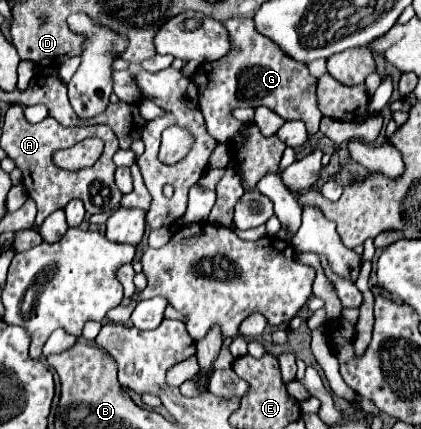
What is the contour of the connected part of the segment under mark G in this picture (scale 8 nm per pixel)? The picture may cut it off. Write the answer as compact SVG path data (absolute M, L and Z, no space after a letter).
M252 18L226 20L234 48L228 56L210 66L202 64L196 72L196 86L200 94L200 110L204 114L206 130L218 142L228 143L237 136L241 127L230 125L230 108L266 106L284 120L302 120L308 134L318 132L322 112L316 100L316 78L310 76L306 64L290 58L276 42L260 34Z

